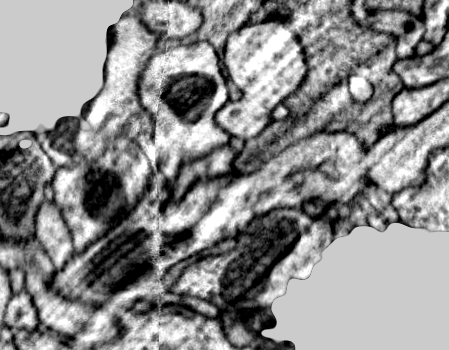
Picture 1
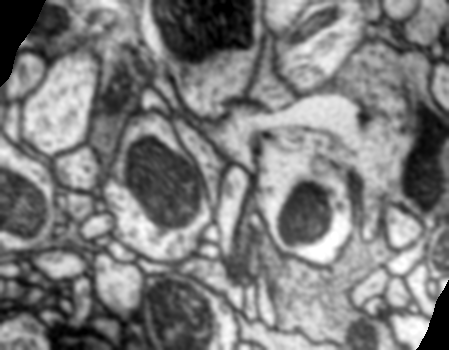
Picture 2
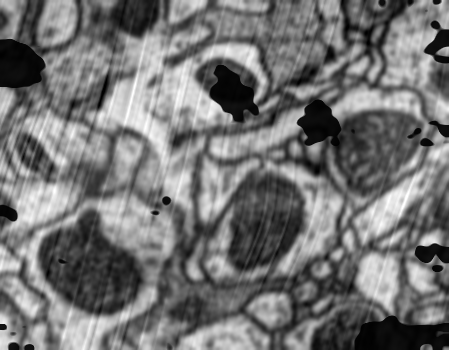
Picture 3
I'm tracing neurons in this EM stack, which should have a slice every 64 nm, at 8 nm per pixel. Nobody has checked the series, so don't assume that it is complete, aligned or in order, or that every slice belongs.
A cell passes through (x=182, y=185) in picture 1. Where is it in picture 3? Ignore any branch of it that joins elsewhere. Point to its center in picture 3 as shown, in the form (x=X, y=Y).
(x=381, y=133)

